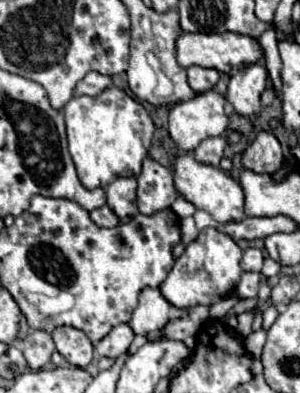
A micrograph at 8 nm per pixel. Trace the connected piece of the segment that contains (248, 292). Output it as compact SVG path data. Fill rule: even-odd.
M243 272L241 282L235 288L235 294L239 300L247 300L247 298L255 298L257 290L259 290L259 280L261 274L259 272Z

